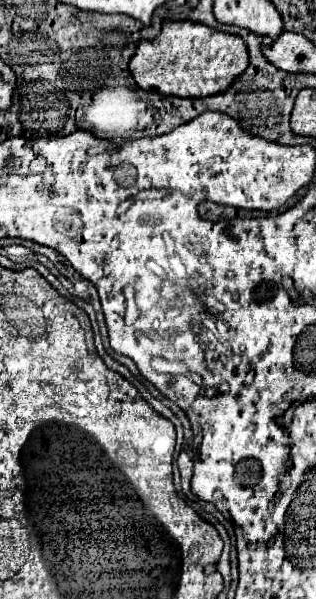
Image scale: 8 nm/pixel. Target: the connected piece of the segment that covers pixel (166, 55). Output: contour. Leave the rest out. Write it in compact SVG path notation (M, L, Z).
M185 20L163 22L163 30L155 42L143 40L139 44L129 70L143 90L179 98L205 98L225 92L241 70L247 68L247 62L247 46L239 36Z

